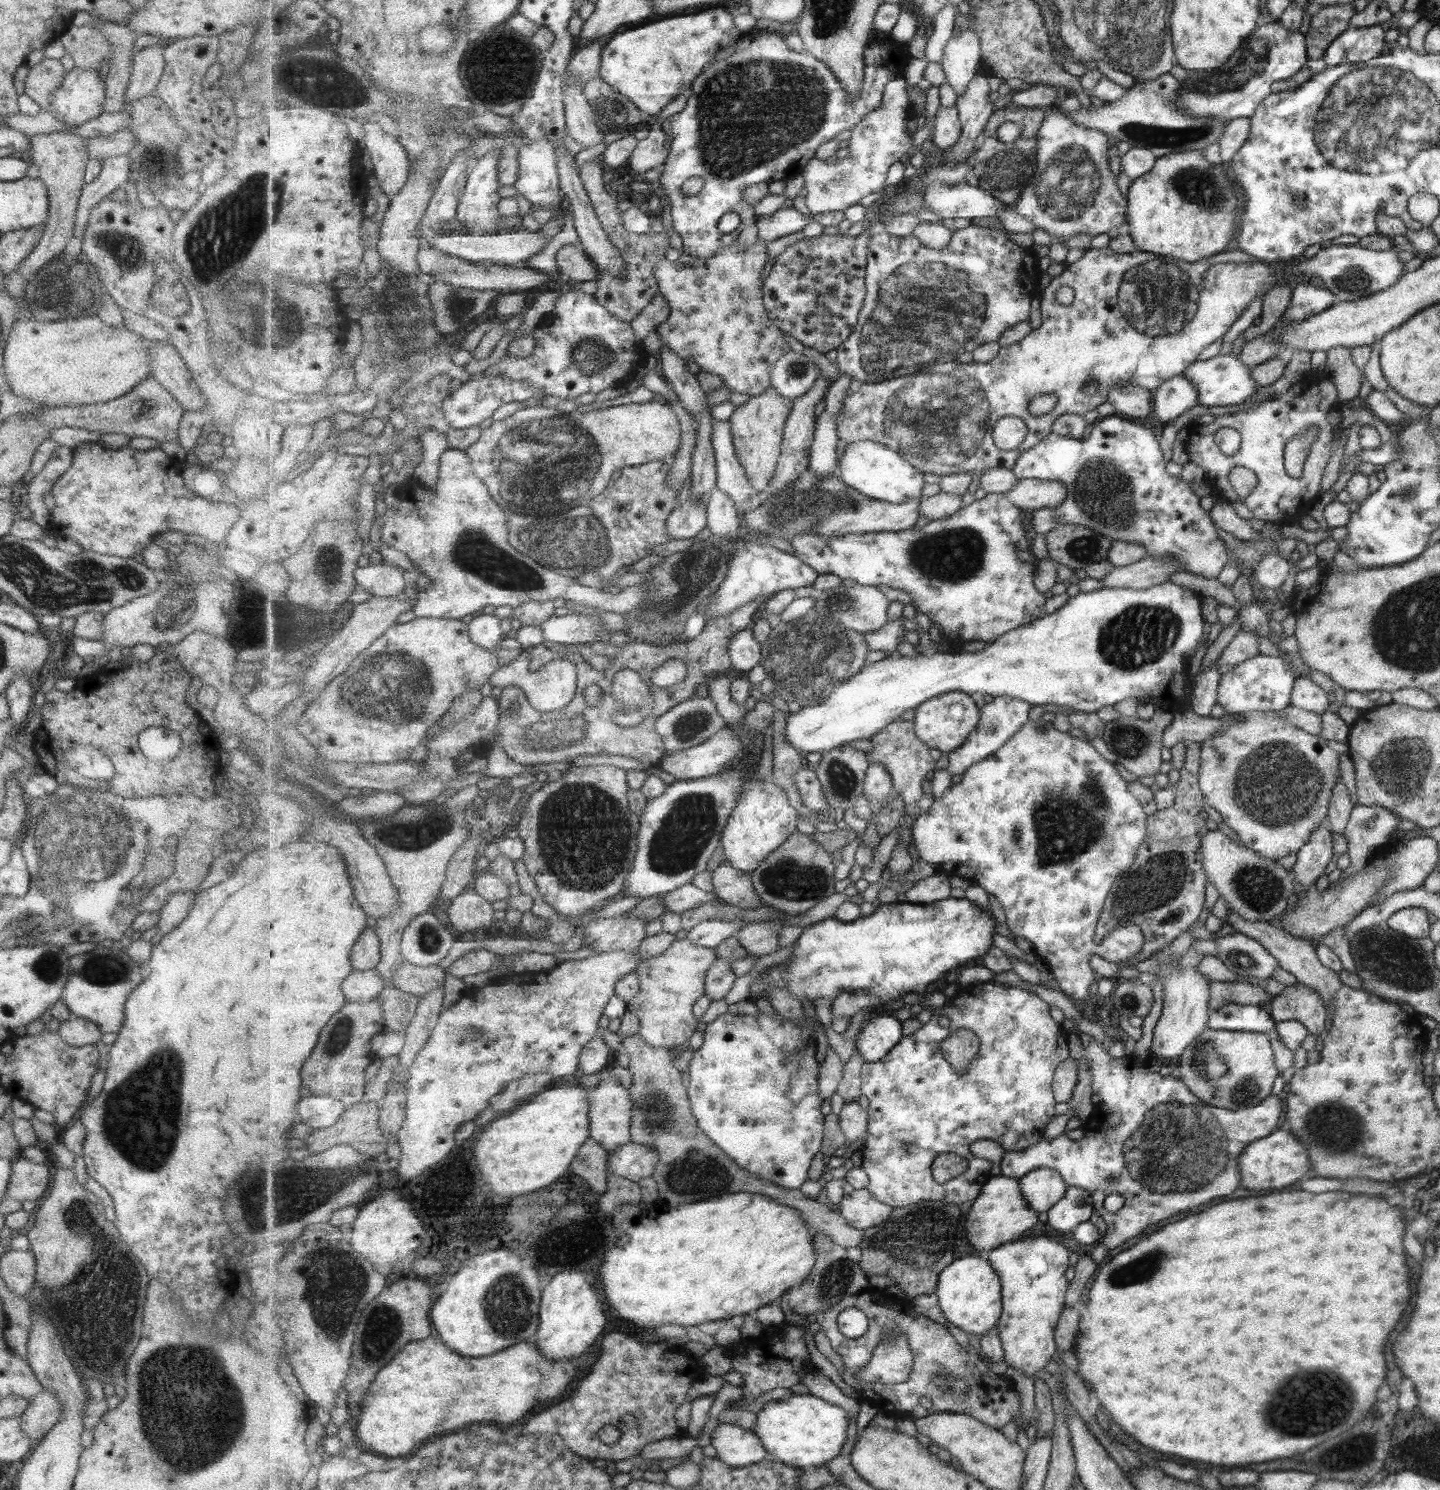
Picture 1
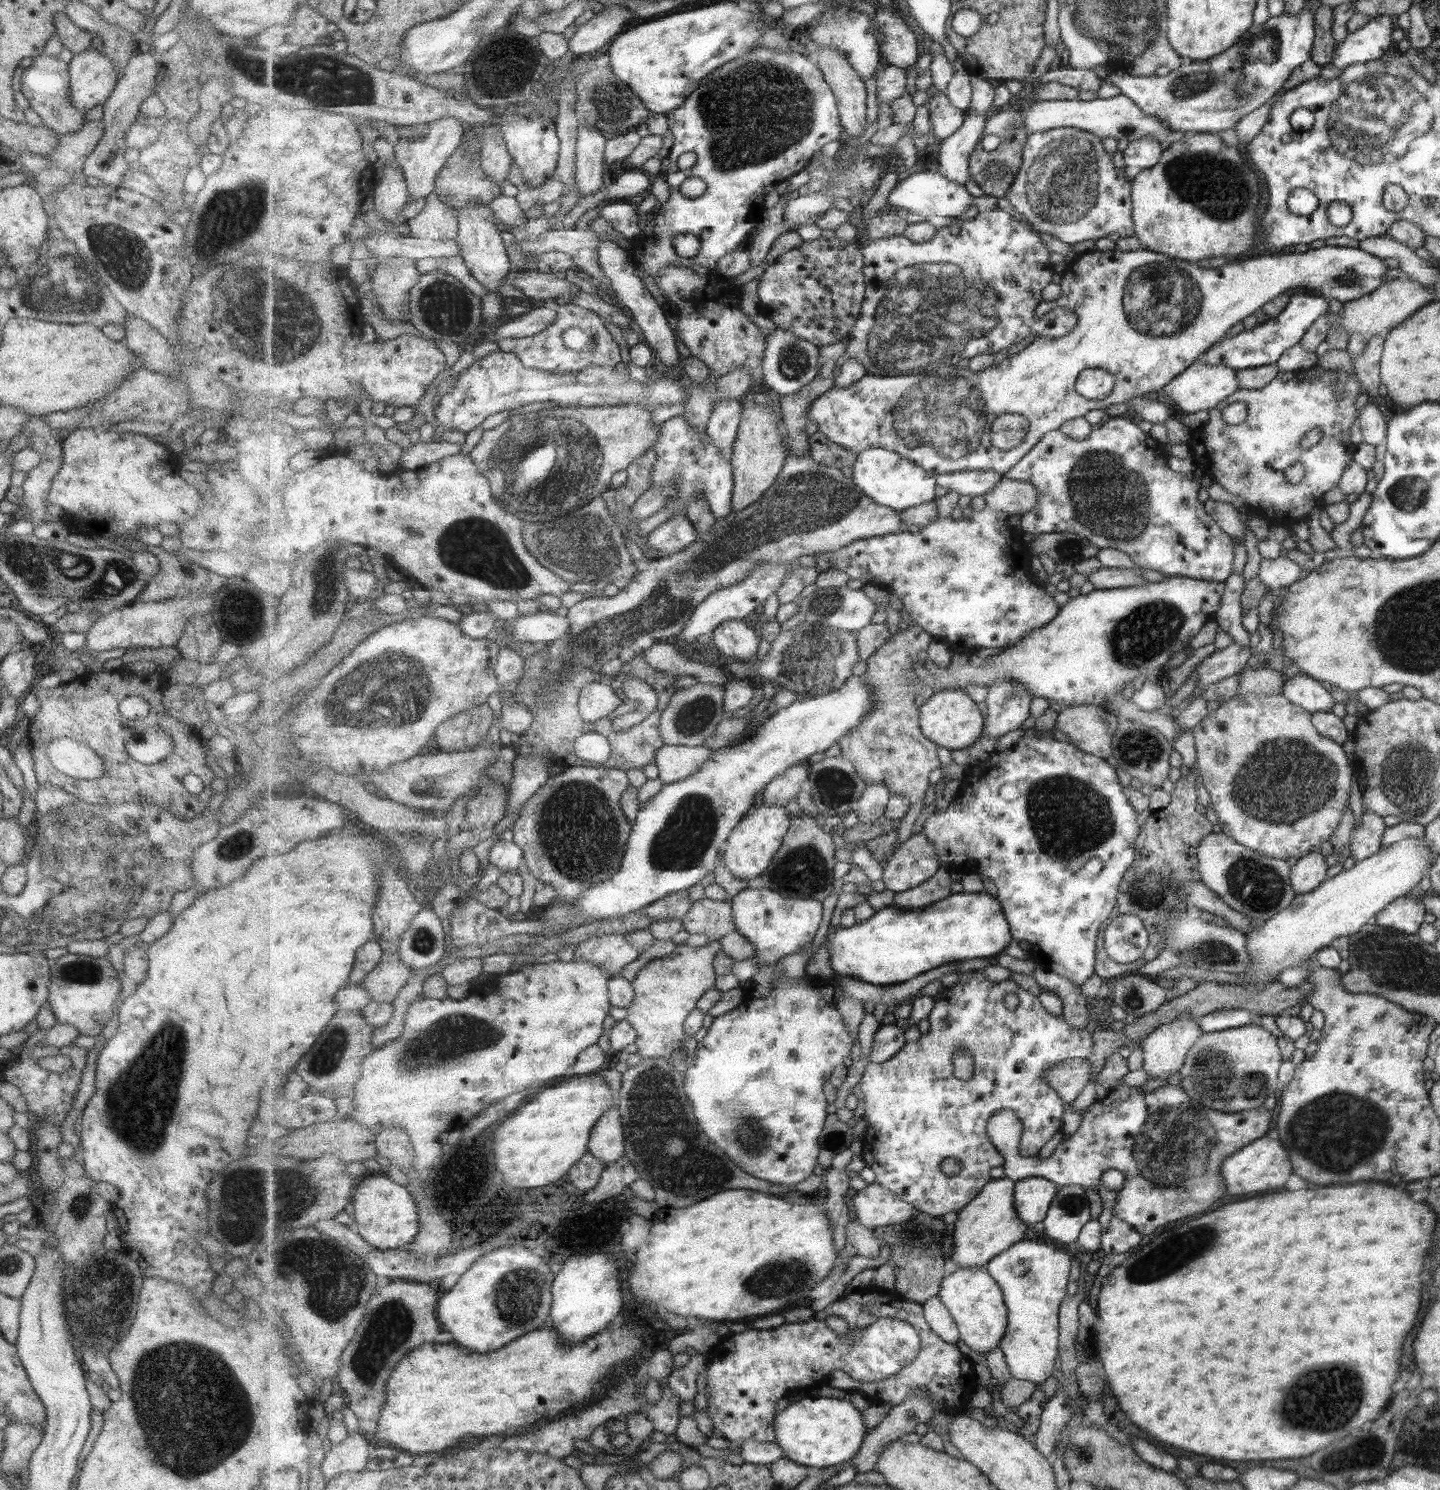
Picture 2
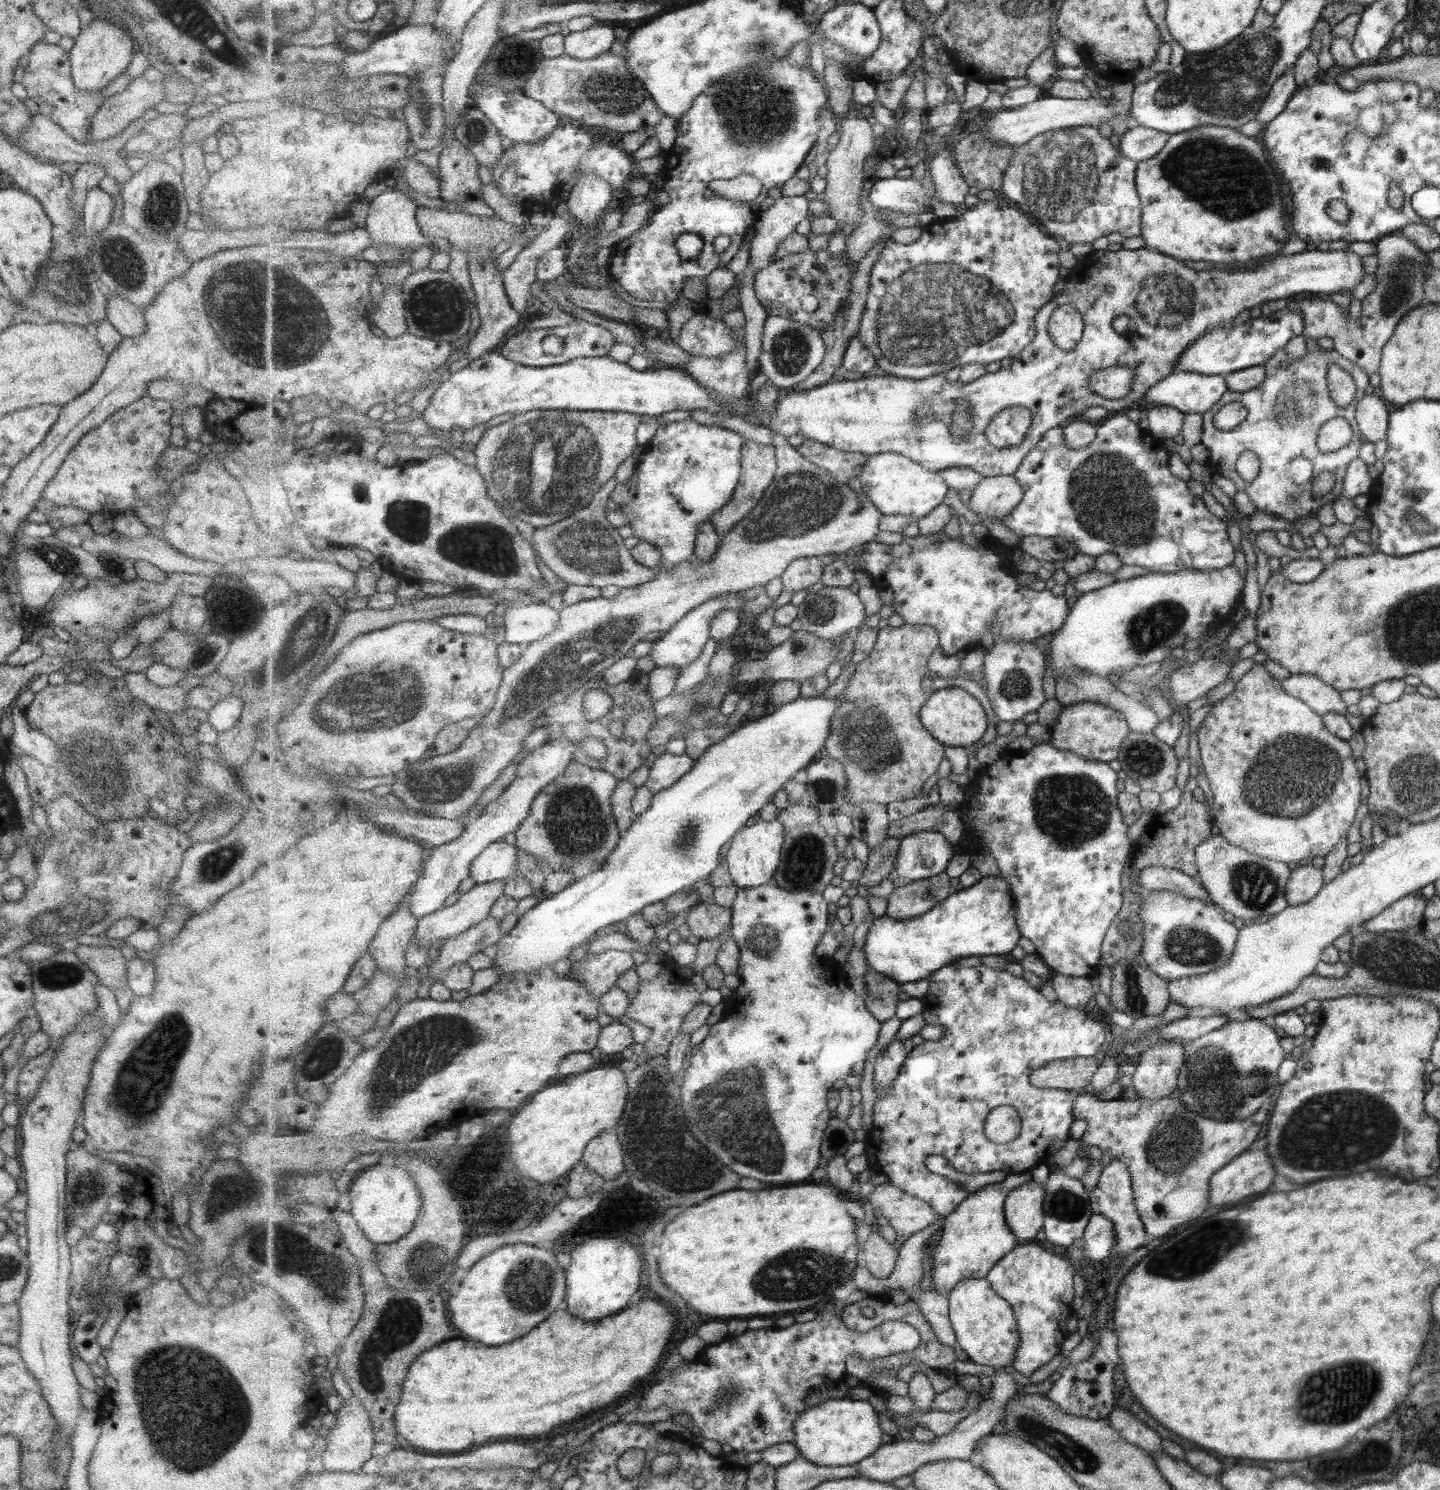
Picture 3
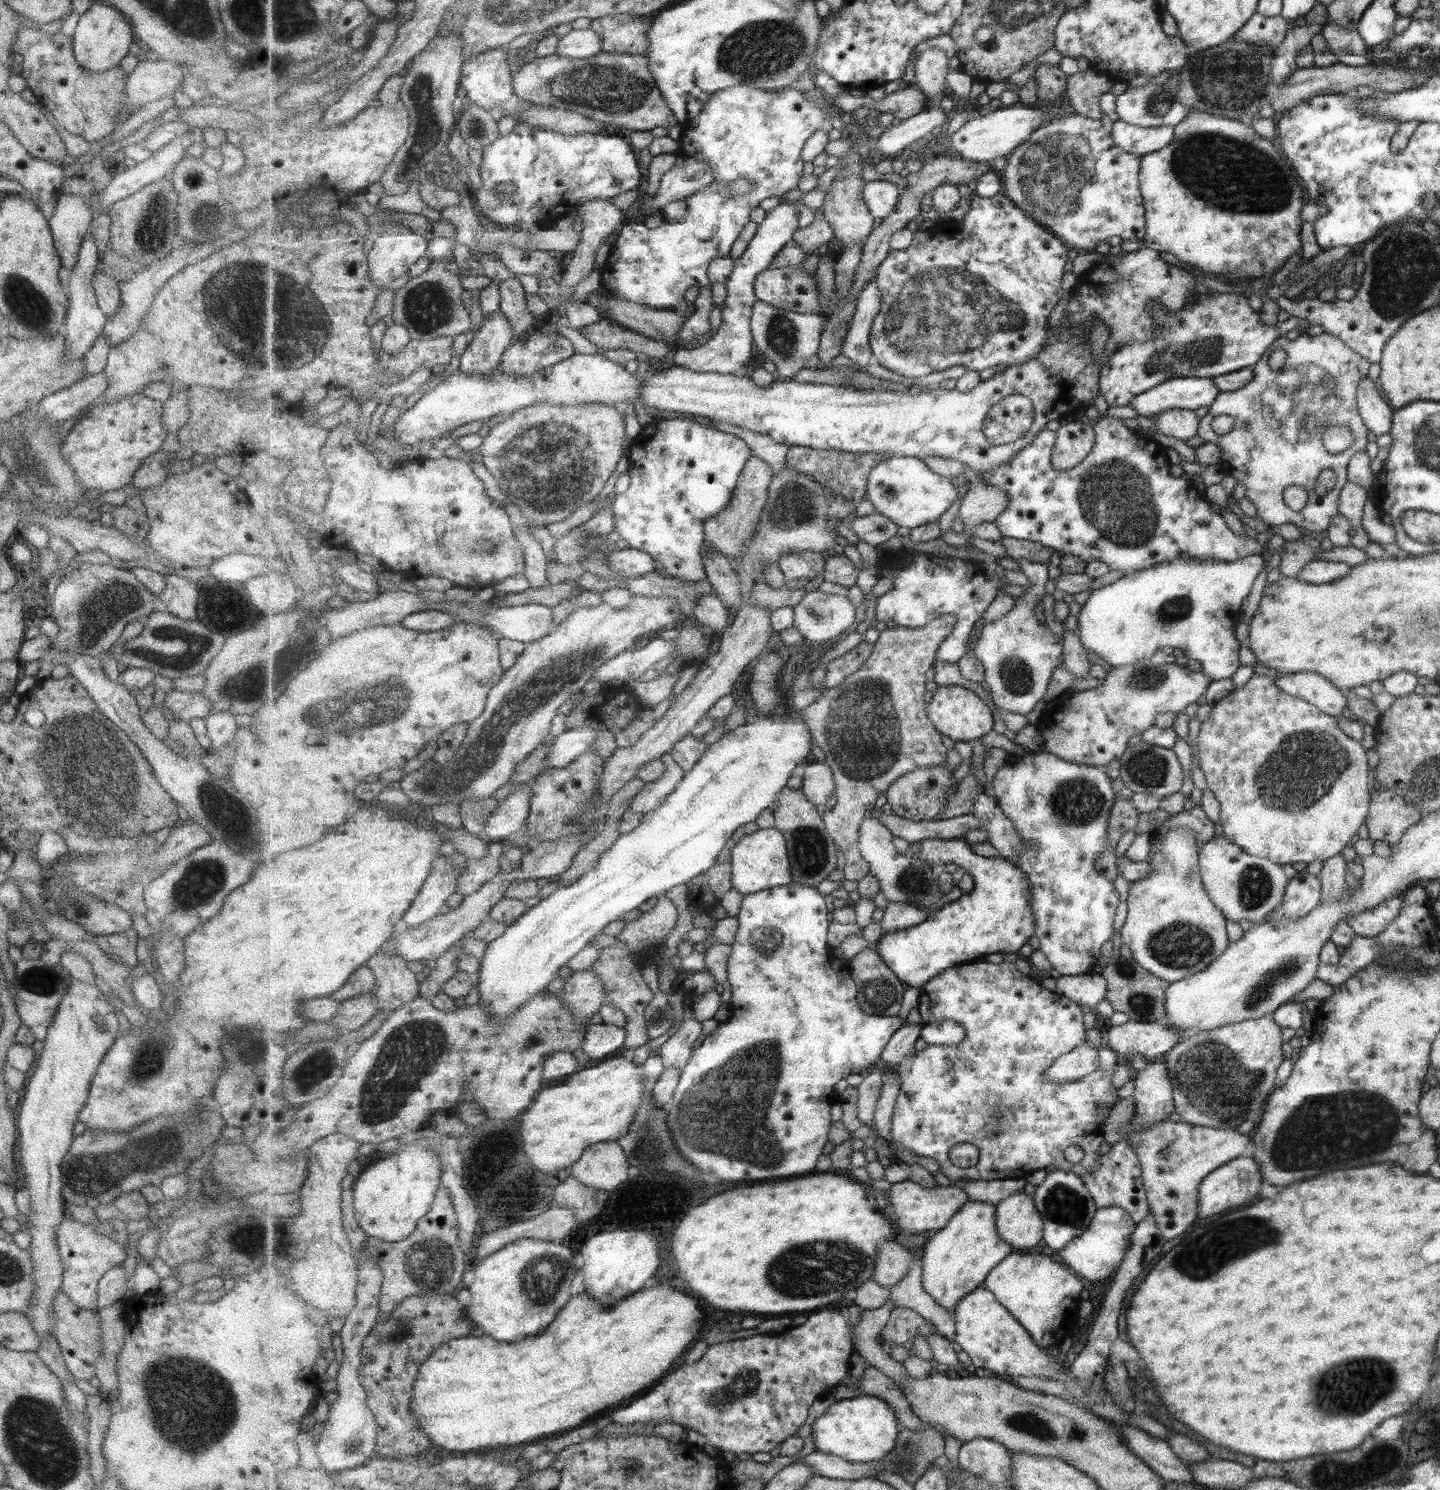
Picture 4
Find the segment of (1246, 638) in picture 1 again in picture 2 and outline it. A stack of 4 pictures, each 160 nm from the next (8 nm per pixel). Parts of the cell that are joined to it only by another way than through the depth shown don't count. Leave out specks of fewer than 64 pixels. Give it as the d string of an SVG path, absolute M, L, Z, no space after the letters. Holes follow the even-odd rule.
M1233 643L1223 649L1215 649L1198 662L1191 672L1197 677L1194 694L1200 694L1216 681L1238 674L1250 657L1249 649L1248 646Z

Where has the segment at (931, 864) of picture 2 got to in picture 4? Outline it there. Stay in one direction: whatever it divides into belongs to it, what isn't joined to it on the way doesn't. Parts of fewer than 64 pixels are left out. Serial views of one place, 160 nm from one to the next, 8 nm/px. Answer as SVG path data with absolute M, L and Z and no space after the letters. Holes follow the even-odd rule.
M928 838L912 845L912 855L927 859L935 868L951 862L969 873L976 882L969 894L945 904L937 914L913 928L886 934L883 932L875 950L889 968L907 984L921 988L932 978L958 965L982 960L995 952L1018 954L1021 946L1036 934L1036 914L1033 910L1033 893L1028 874L1008 857L978 856L963 839Z

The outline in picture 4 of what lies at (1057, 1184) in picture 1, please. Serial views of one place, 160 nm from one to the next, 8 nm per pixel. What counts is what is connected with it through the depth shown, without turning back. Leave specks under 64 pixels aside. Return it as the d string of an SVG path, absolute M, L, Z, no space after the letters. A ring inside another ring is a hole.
M1018 1192L997 1206L997 1232L1017 1251L1030 1251L1044 1240L1044 1224L1034 1197Z

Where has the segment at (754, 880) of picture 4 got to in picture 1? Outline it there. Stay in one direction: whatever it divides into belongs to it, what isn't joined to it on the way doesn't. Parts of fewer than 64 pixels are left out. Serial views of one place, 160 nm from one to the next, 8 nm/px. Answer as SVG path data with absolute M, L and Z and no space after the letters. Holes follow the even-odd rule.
M747 781L738 800L738 807L727 823L722 841L725 860L731 863L733 868L752 874L772 856L772 852L779 849L793 833L797 832L800 814L793 808L788 794L782 788L783 785L774 781Z

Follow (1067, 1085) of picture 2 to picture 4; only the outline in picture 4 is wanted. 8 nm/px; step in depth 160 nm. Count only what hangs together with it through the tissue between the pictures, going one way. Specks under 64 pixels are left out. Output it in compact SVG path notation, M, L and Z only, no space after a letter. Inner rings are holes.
M1081 1042L1071 1052L1061 1056L1055 1065L1046 1072L1046 1077L1049 1082L1057 1084L1079 1080L1082 1076L1098 1069L1097 1056L1097 1051L1091 1048L1089 1042Z

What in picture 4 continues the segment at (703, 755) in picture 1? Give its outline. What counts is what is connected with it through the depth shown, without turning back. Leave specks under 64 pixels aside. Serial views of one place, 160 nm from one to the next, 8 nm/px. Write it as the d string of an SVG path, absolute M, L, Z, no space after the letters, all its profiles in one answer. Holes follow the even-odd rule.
M672 753L664 754L660 759L666 762L666 773L657 782L649 782L630 802L630 810L640 814L642 821L647 813L652 813L668 799L670 794L677 790L678 784L686 775L681 766L675 762Z

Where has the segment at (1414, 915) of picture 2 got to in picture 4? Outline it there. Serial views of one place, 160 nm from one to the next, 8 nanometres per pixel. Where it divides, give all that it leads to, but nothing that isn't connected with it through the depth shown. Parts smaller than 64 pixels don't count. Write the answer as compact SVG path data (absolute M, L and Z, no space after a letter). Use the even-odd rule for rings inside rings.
M1394 894L1369 910L1362 910L1360 913L1345 917L1344 921L1355 935L1372 937L1379 934L1388 922L1394 920L1402 904L1401 895Z

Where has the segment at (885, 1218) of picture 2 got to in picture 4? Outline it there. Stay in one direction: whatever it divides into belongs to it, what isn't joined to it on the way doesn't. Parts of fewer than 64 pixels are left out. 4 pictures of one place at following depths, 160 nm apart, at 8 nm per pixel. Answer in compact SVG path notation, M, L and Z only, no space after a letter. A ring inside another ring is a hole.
M905 1181L891 1184L887 1191L893 1206L893 1222L900 1232L915 1234L924 1230L943 1230L958 1212L970 1201L970 1196L955 1184L951 1186L924 1187L921 1183Z

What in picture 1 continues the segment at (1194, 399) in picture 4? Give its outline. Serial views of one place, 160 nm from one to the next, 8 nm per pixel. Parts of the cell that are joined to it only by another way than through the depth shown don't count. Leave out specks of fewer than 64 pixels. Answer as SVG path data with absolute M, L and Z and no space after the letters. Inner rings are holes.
M1230 353L1218 354L1206 360L1192 362L1182 375L1196 390L1196 404L1199 406L1233 406L1241 404L1257 392L1256 382L1253 382L1251 370L1237 357Z

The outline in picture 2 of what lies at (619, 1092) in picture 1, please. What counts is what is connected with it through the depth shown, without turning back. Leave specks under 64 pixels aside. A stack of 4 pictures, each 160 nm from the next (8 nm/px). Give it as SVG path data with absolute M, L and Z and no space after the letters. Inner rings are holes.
M618 1106L610 1109L597 1121L588 1145L588 1152L602 1160L606 1166L624 1157L626 1154L625 1133Z

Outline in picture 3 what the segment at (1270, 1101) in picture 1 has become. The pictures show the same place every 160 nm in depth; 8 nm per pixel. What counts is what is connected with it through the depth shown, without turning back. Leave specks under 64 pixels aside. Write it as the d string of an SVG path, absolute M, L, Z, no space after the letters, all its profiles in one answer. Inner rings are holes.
M1080 1092L1073 1103L1074 1120L1083 1119L1087 1126L1079 1139L1076 1158L1062 1168L1049 1164L1050 1171L1079 1179L1087 1170L1087 1156L1078 1154L1083 1144L1099 1148L1103 1168L1113 1160L1125 1164L1131 1174L1134 1203L1151 1238L1165 1236L1208 1208L1209 1177L1247 1150L1259 1132L1259 1126L1251 1122L1251 1117L1229 1122L1209 1120L1171 1098L1157 1101L1139 1098L1131 1102L1119 1097L1099 1101L1094 1095ZM1003 1105L992 1110L986 1120L986 1134L996 1143L1015 1140L1021 1134L1021 1117L1015 1107Z

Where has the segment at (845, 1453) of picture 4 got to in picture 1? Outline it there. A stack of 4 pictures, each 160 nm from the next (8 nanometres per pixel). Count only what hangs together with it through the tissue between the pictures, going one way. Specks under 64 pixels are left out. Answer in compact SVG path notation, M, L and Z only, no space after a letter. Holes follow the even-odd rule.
M813 1394L791 1395L788 1399L773 1400L759 1412L753 1431L764 1442L771 1459L800 1468L814 1468L830 1462L844 1452L852 1420L849 1411L825 1398Z

